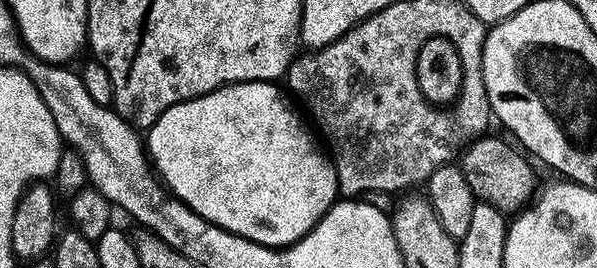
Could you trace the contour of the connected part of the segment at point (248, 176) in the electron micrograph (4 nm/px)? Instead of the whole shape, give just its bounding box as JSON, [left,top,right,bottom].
[144,81,340,249]

